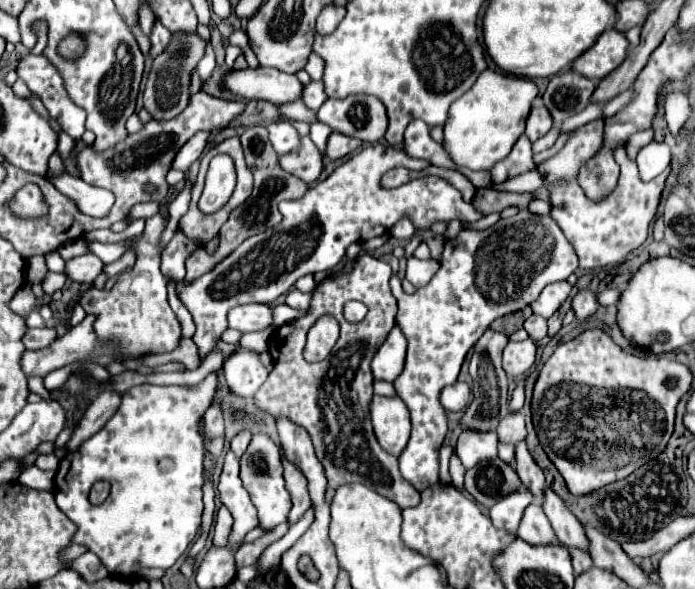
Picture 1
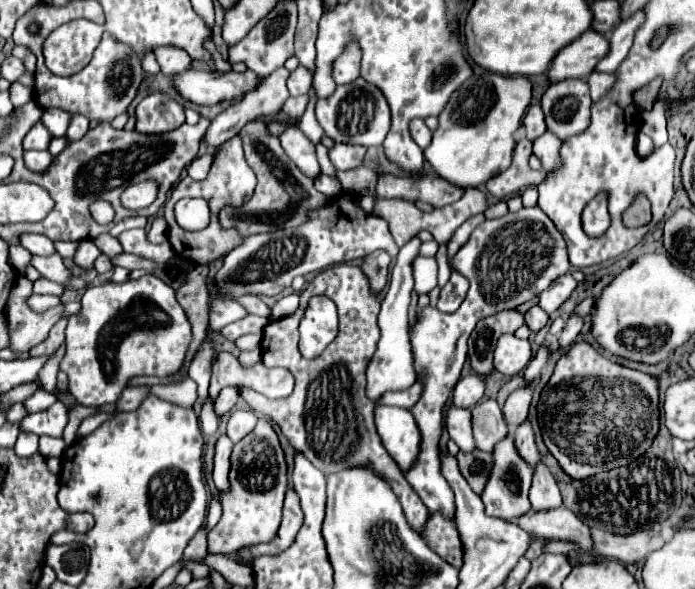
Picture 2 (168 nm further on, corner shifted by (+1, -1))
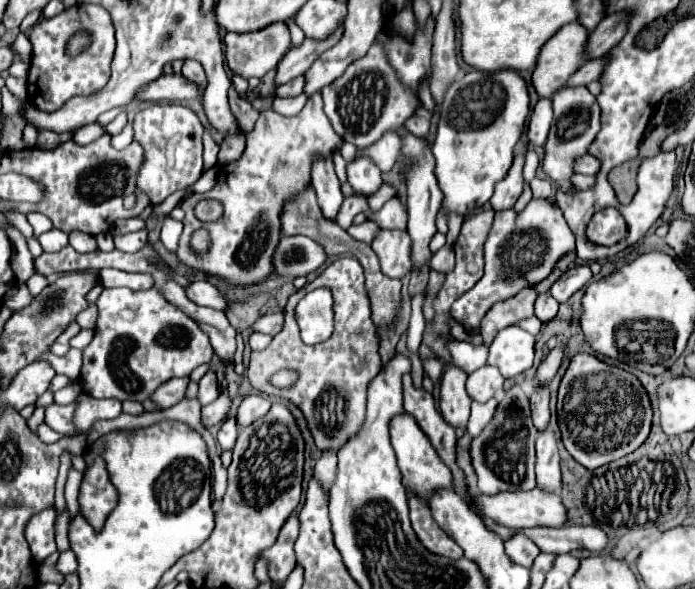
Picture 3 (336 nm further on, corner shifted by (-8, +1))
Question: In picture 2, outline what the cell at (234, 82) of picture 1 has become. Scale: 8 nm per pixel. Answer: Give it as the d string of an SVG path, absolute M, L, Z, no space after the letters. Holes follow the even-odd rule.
M188 70L182 74L176 74L172 78L174 90L188 102L200 104L200 106L212 106L222 100L240 98L246 92L256 88L256 82L260 78L246 70L244 74L238 72L198 72Z

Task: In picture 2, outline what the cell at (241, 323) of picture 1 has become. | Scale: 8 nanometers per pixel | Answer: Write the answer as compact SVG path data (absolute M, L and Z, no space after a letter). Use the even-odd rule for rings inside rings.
M210 300L210 306L208 306L208 316L210 316L210 328L212 330L222 330L226 324L234 322L234 320L240 320L244 318L248 312L238 304L238 302L232 302L232 300Z

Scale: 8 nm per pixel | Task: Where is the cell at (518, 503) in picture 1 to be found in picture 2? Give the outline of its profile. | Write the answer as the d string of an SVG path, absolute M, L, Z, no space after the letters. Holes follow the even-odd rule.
M508 434L506 438L502 438L494 446L492 458L494 458L492 474L488 478L488 486L484 486L484 494L480 498L482 498L484 506L486 506L488 516L496 516L496 518L516 522L516 518L530 512L528 490L530 490L530 480L532 480L532 466L528 466L528 462L524 462L524 458L520 458L520 454L518 454L518 450L514 446L512 434Z

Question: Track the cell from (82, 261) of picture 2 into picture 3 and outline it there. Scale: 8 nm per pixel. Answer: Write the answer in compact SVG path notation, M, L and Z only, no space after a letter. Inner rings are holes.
M71 232L69 236L69 244L77 250L77 252L97 252L99 246L97 246L97 240L89 234L83 234L83 232Z

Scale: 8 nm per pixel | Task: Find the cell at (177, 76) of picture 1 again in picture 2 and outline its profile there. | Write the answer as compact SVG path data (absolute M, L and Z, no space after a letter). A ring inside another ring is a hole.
M150 94L136 106L136 130L140 134L164 134L184 124L184 108L166 94Z

